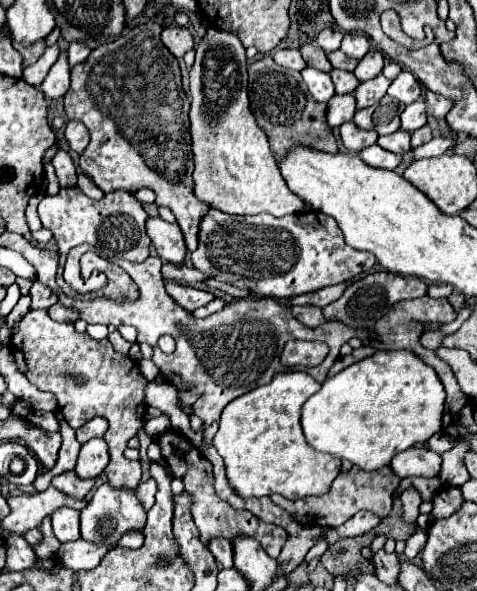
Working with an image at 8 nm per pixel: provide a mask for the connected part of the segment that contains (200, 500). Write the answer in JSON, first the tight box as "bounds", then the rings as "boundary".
{"bounds":[156,430,288,558],"boundary":[[[166,430],[160,438],[156,438],[156,442],[162,448],[162,456],[166,460],[166,464],[172,468],[176,478],[184,480],[184,488],[192,494],[194,498],[194,510],[192,510],[192,518],[196,522],[196,528],[200,532],[200,540],[208,546],[212,538],[226,538],[226,540],[234,540],[238,536],[248,536],[254,538],[262,544],[262,548],[266,550],[268,556],[278,558],[284,542],[288,540],[288,532],[276,524],[266,524],[260,518],[256,518],[250,510],[236,510],[232,508],[228,502],[220,500],[214,492],[214,478],[212,478],[212,464],[200,454],[200,450],[196,446],[192,446],[190,442],[186,442],[188,438],[176,430]]]}

